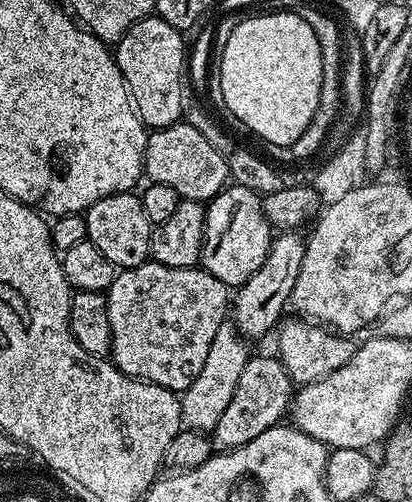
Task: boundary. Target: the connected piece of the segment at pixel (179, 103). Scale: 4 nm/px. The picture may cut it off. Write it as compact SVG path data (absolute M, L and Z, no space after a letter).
M149 16L138 20L129 30L121 36L120 41L115 43L114 53L116 63L124 77L124 83L128 85L128 97L136 108L136 114L144 123L145 127L152 130L161 130L163 126L172 126L184 117L184 99L186 97L186 46L184 50L185 35L175 30L166 20L159 16Z

